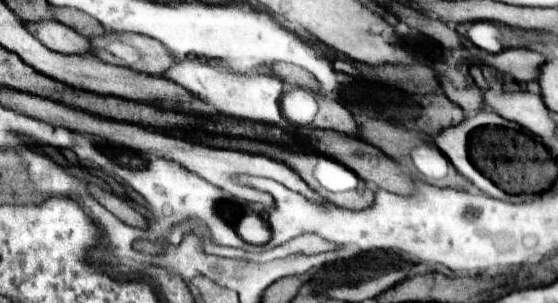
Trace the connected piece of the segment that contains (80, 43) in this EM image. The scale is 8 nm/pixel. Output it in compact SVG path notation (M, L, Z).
M45 19L37 23L23 23L25 29L35 35L45 47L59 51L59 53L89 53L89 41L87 37L79 35L71 27L55 21L55 19Z

